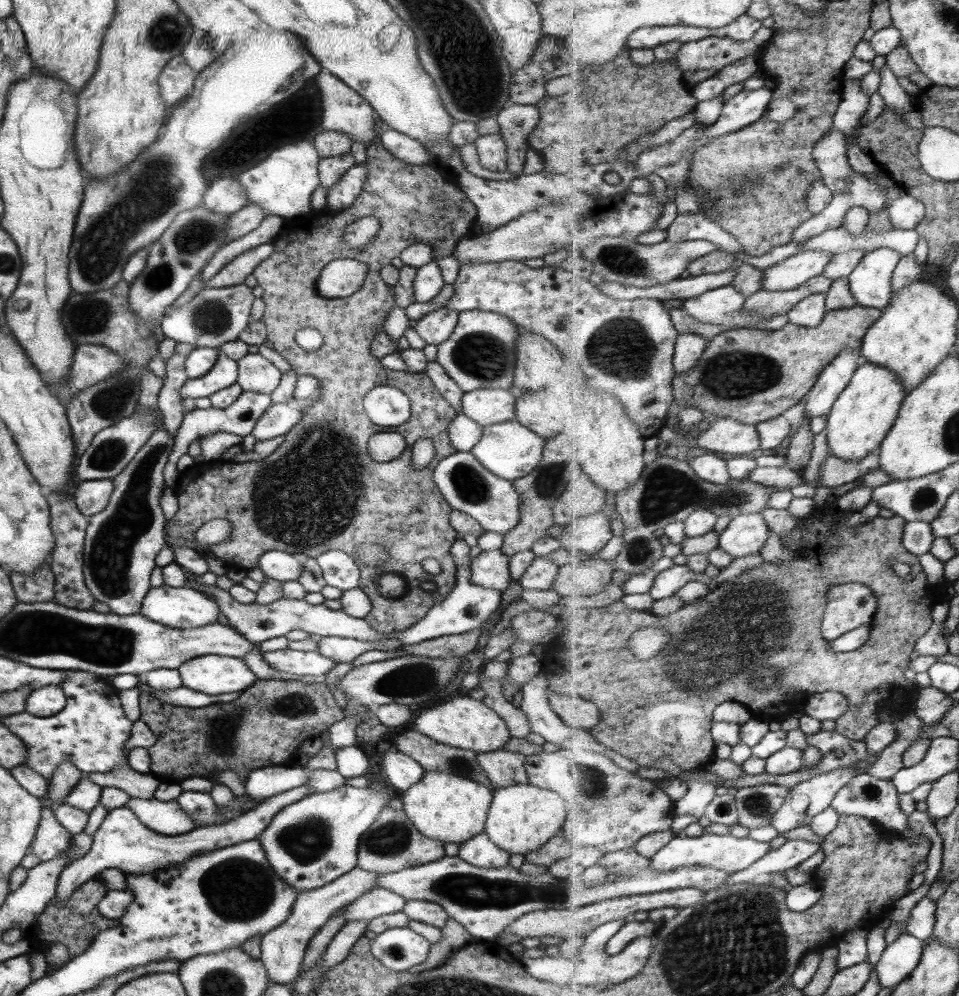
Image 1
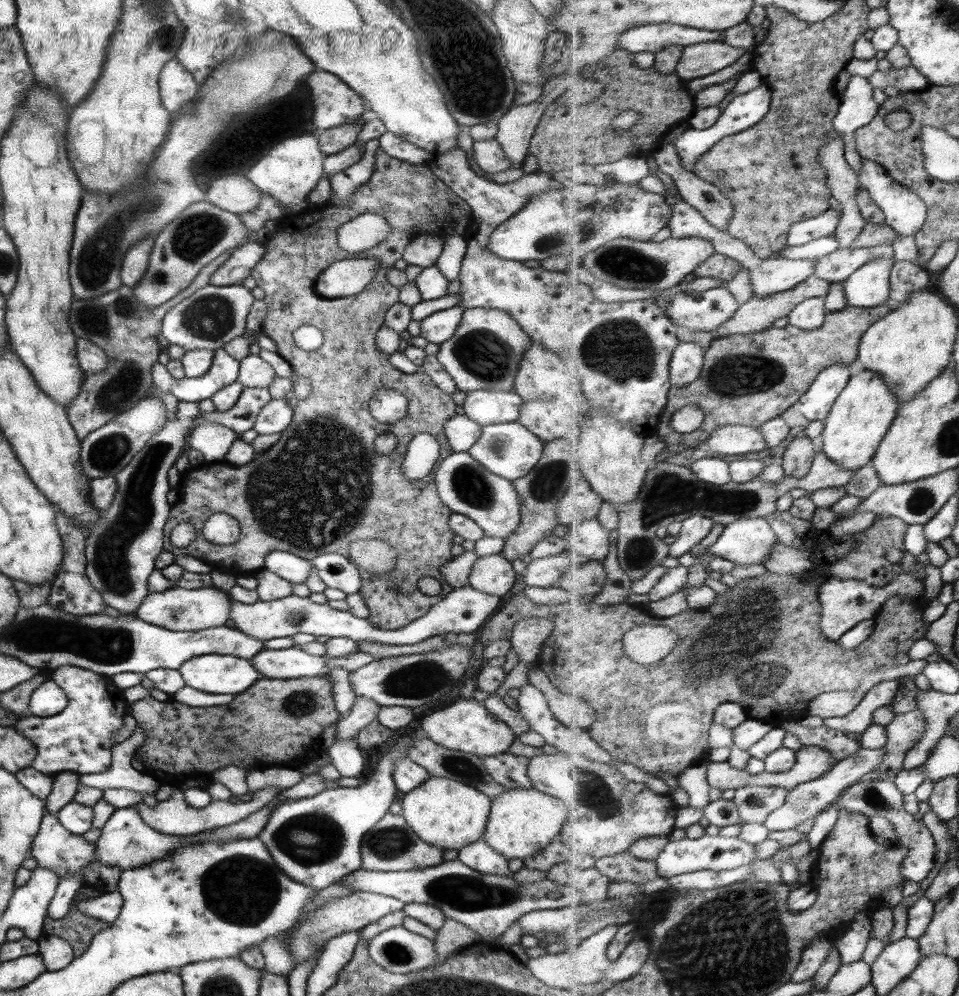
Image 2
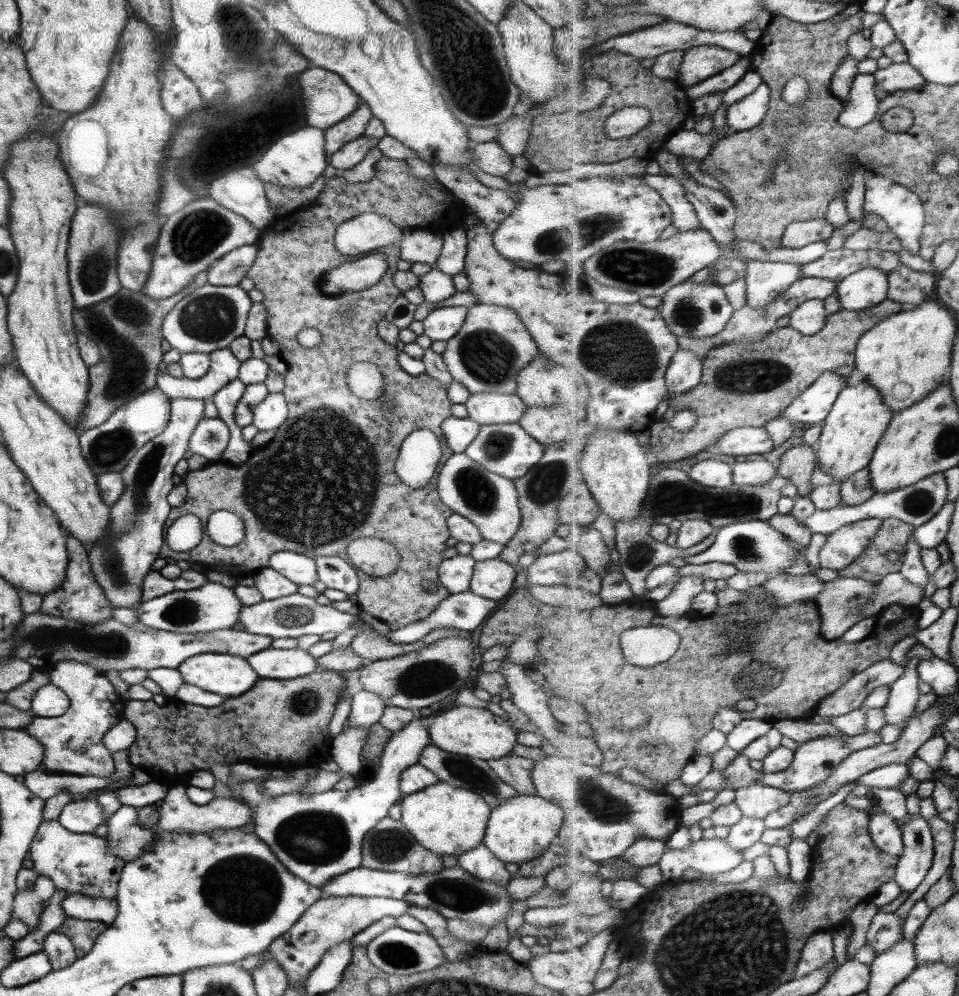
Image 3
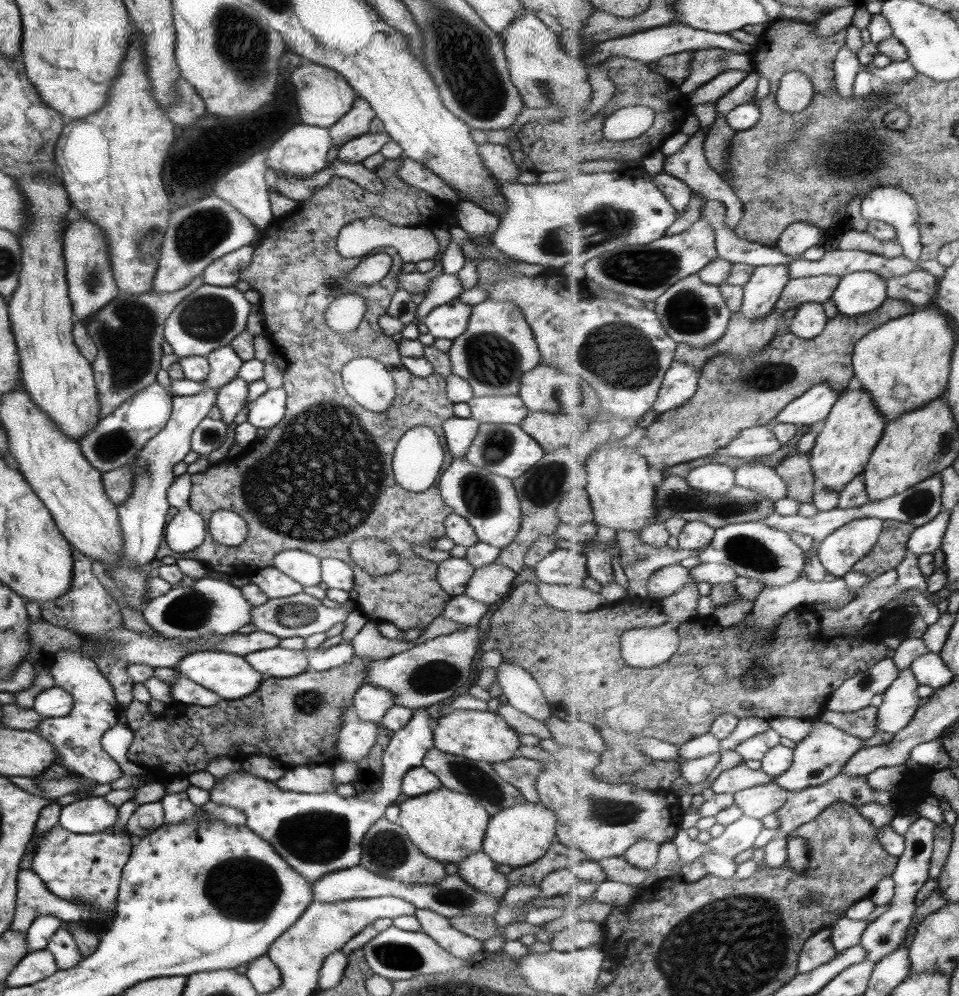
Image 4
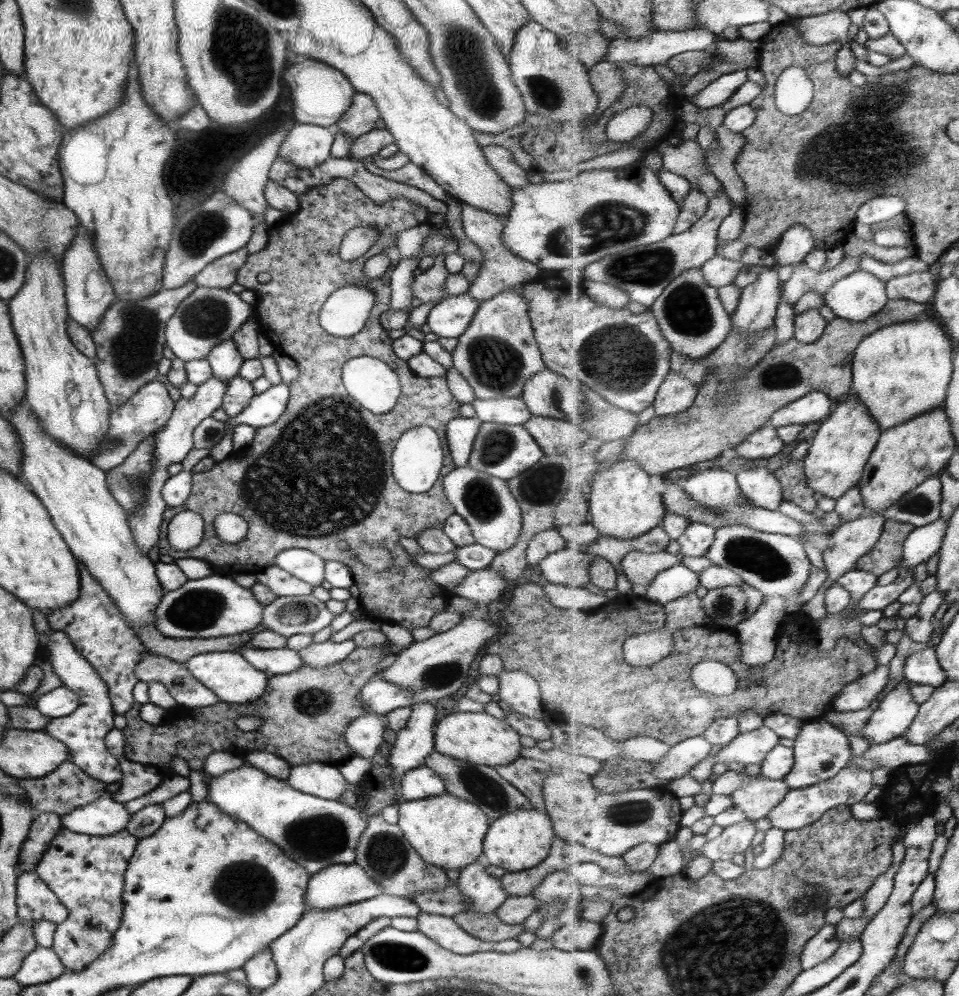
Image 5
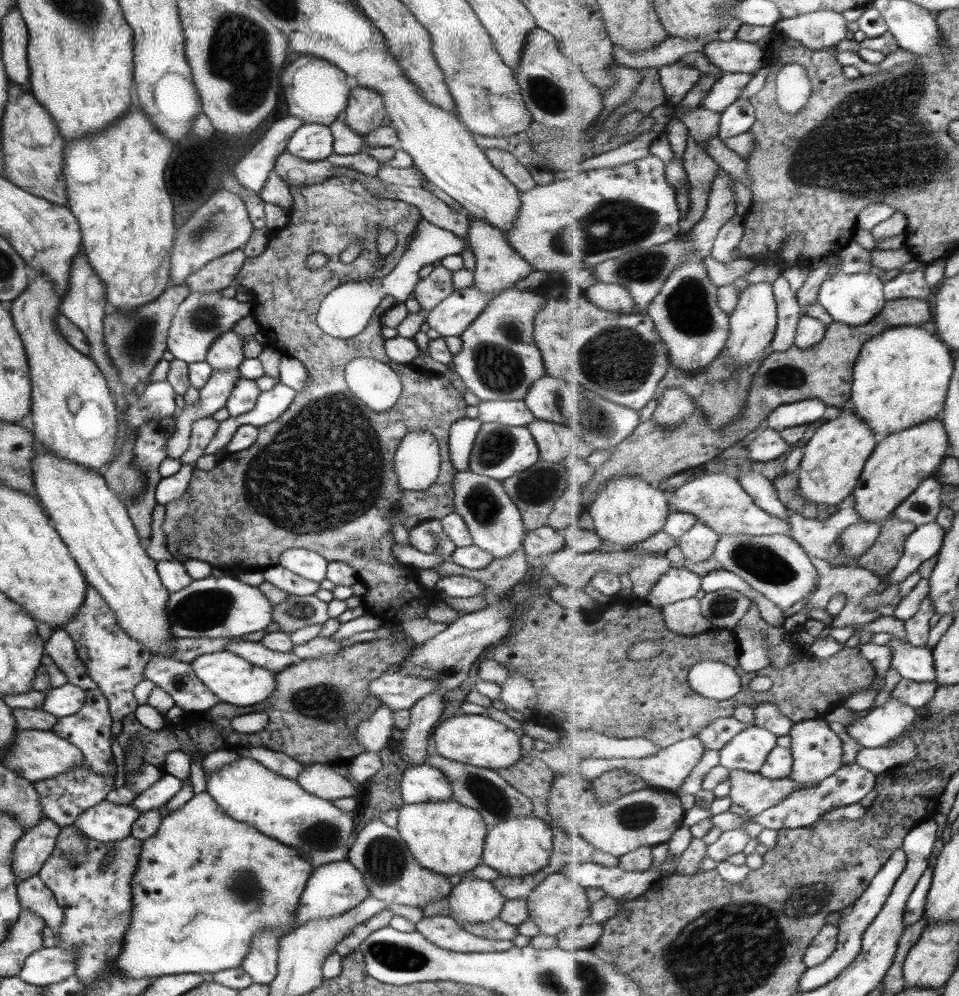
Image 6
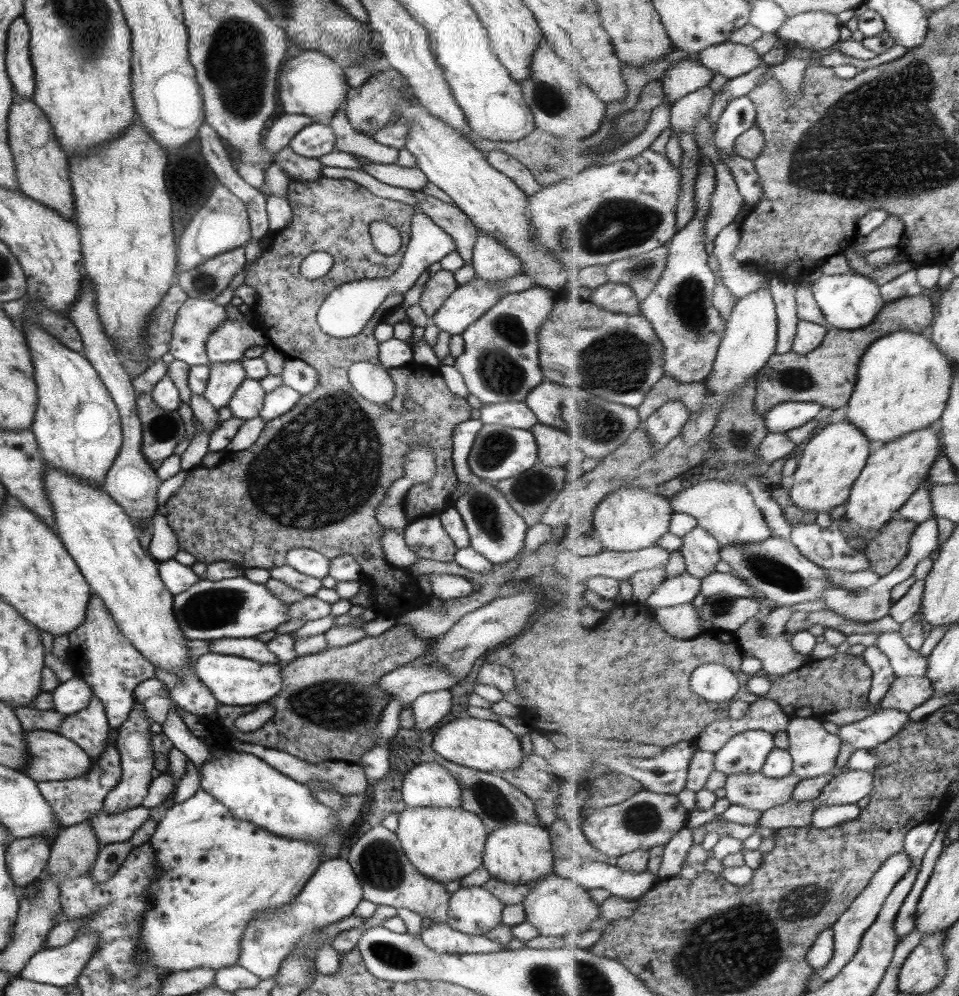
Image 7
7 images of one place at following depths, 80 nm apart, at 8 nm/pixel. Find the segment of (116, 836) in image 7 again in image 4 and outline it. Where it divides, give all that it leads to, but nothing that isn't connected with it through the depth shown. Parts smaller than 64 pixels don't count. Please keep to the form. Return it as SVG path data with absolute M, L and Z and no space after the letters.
M93 795L62 806L57 825L73 834L103 833L108 828L113 830L117 815L116 806Z

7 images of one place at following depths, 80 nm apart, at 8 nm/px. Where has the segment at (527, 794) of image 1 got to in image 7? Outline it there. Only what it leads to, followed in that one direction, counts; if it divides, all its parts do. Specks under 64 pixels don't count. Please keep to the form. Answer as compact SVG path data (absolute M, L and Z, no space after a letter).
M524 822L507 824L488 833L482 852L482 867L490 878L511 885L537 882L538 878L551 873L554 861L546 827Z

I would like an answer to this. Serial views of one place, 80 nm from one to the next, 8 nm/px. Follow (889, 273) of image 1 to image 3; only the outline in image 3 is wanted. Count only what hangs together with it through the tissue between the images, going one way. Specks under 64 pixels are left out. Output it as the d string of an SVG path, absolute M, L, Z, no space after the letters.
M865 268L840 281L836 292L843 309L865 311L888 299L889 286L883 269Z

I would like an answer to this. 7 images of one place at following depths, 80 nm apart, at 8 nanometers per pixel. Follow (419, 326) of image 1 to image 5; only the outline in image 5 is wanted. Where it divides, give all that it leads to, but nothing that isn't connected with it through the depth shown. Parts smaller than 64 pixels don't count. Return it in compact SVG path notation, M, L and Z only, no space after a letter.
M467 292L445 297L431 307L425 324L438 337L457 338L467 328L479 303Z

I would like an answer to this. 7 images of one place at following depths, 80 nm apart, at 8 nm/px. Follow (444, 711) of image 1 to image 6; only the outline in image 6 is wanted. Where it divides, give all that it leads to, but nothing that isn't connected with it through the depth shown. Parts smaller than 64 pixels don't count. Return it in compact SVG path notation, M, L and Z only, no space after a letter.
M478 714L456 715L444 720L433 730L433 742L437 754L446 760L453 760L461 764L470 764L477 768L495 770L509 768L517 763L523 751L515 731L507 729L505 725L487 716Z

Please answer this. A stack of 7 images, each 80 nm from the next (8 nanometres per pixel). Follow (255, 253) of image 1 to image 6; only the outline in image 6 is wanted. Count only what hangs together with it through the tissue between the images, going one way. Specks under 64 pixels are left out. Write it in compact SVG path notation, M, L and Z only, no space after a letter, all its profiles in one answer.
M237 249L207 262L203 268L191 272L184 280L189 292L209 294L227 288L235 280L237 272L245 261L242 249Z

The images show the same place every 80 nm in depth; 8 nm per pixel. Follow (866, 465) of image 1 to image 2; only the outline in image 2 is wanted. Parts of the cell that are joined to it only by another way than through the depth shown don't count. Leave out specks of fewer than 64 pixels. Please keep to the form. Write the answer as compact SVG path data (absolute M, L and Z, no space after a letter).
M819 452L814 458L812 470L805 478L786 476L779 482L759 478L743 484L732 480L729 484L717 486L701 480L689 466L661 461L653 464L648 471L646 484L634 502L617 504L620 506L617 508L619 511L614 512L611 520L616 524L618 532L618 561L632 580L639 580L670 556L670 545L655 536L659 526L668 527L673 522L687 520L696 514L727 525L741 518L767 518L779 511L778 500L786 498L794 488L804 488L812 493L820 488L841 487L855 473L856 470L847 470L832 462L824 452Z

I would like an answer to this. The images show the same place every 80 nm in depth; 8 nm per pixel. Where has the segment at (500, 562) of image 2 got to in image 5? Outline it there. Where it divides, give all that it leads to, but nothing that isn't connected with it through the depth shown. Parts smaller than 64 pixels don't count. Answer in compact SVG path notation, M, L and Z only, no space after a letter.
M486 567L483 570L469 571L451 590L447 591L451 596L461 596L475 604L486 606L501 594L506 585L507 582L502 576Z

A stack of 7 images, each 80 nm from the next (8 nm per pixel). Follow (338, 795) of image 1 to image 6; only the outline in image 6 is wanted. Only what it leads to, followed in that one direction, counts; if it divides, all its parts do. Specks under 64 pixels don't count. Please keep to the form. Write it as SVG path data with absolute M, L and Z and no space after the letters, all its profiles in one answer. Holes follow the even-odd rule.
M433 692L422 696L410 708L410 721L403 730L399 754L409 764L421 764L425 758L427 738L431 736L431 728L439 722L443 712L442 694ZM240 758L220 766L213 772L204 772L205 792L237 822L244 822L256 828L261 834L279 841L302 852L312 868L322 864L345 860L355 832L351 811L339 810L331 801L317 798L305 792L297 781L279 776L279 773L267 770L262 764L251 758Z

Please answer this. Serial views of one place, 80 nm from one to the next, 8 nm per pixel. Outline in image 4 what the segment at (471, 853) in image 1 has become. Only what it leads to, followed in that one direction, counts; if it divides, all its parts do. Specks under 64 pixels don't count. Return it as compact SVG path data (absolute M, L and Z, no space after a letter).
M479 851L456 863L457 872L473 891L485 893L491 898L501 900L507 891L505 874L499 873L497 865L483 852Z

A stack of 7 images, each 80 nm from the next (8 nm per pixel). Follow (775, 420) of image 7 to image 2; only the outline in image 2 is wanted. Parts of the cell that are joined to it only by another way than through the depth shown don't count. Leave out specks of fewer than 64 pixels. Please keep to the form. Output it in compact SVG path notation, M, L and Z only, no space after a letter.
M844 362L824 368L818 374L812 387L793 408L799 410L809 422L824 421L831 413L840 392L847 386L850 378L849 364Z

